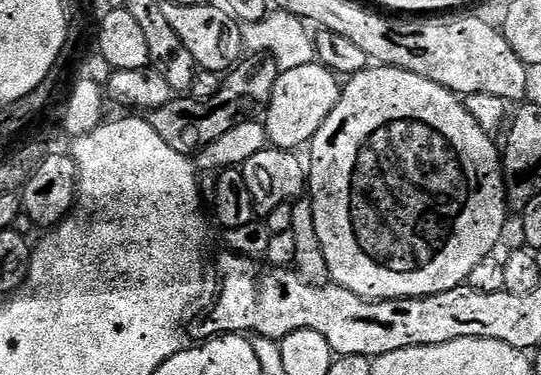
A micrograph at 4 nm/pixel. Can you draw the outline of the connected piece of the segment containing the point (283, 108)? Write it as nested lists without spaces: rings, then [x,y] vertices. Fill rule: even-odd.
[[[320,62],[297,66],[288,72],[280,71],[277,86],[273,86],[271,104],[265,113],[268,141],[276,148],[286,148],[288,150],[299,150],[302,144],[303,147],[310,145],[311,139],[317,134],[317,130],[321,130],[325,118],[329,118],[333,106],[337,106],[340,91],[340,77]]]

